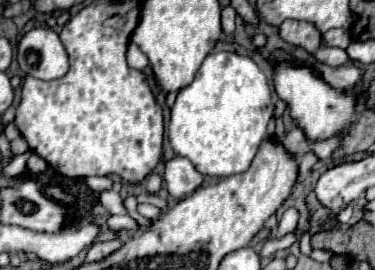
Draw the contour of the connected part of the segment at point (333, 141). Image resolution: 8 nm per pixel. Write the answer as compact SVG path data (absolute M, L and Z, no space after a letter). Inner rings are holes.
M341 135L339 137L331 137L331 139L327 139L327 141L317 141L317 143L307 143L307 151L311 151L311 153L315 153L319 159L327 159L331 153L333 153L333 149L337 147L337 143L339 143L339 139L341 139Z

